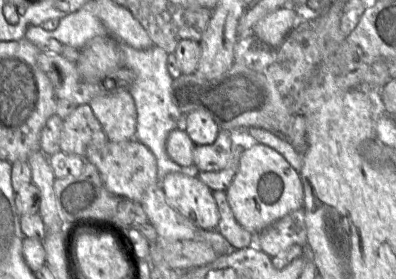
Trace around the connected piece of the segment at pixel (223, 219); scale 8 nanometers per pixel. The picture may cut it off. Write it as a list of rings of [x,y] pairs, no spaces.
[[[213,191],[213,196],[219,211],[217,231],[228,240],[235,250],[254,245],[255,235],[237,222],[229,205],[226,191]]]

